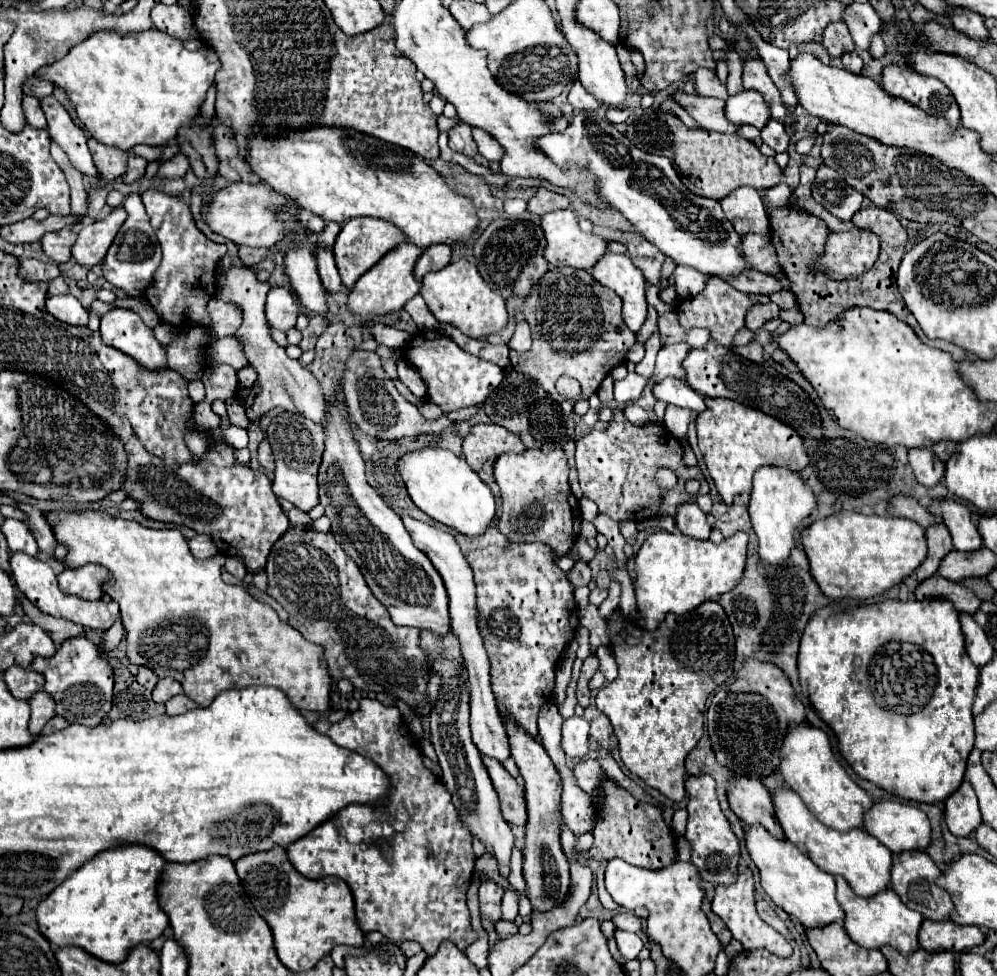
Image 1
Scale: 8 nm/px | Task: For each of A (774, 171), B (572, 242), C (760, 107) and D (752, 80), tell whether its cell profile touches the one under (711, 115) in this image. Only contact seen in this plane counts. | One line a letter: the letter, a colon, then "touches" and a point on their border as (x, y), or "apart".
A: touches (716, 131)
B: apart
C: touches (726, 117)
D: apart

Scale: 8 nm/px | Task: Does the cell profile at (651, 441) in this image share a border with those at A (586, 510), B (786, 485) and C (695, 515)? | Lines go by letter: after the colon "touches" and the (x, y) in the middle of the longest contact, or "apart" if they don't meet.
A: touches (592, 501)
B: apart
C: touches (682, 503)

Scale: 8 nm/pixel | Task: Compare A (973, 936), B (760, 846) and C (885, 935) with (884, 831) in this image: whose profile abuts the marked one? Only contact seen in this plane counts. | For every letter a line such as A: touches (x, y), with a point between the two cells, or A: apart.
A: apart
B: apart
C: apart

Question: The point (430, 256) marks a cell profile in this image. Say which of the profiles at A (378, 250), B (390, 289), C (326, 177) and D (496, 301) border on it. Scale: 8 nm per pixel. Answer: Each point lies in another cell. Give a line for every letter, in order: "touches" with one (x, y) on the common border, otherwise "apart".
A: apart
B: touches (413, 267)
C: touches (436, 244)
D: touches (434, 271)

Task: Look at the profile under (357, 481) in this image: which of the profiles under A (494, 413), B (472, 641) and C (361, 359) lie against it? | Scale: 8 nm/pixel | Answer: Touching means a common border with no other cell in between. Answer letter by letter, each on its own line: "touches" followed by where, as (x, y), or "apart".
A: apart
B: touches (432, 565)
C: touches (345, 406)

